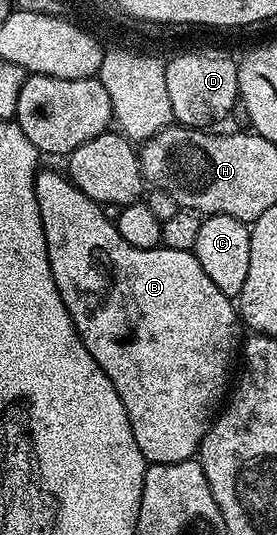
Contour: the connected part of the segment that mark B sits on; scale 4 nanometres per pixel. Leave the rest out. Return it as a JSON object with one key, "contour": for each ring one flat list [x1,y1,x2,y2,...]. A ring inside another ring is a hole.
{"contour":[[61,175,57,181,57,201,39,200,39,211,55,287,87,351,91,351,95,363,103,367,107,379,119,391,139,451,143,451,149,465,196,458,205,432,230,388,229,368,233,365,233,356,239,353,239,313,234,302,211,283,193,252,131,247,119,235,111,217,105,214,108,212,83,195,68,176]]}

